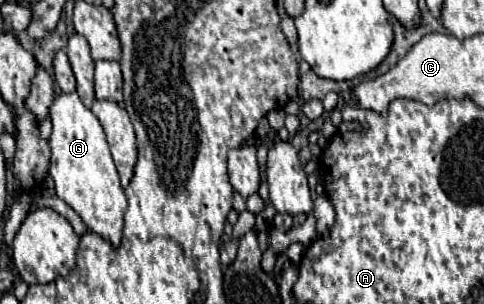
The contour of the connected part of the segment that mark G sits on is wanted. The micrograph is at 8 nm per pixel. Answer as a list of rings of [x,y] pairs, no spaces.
[[[75,91],[57,95],[49,109],[49,115],[53,121],[53,133],[49,139],[49,175],[55,181],[57,197],[63,199],[69,207],[73,207],[73,211],[83,219],[87,229],[111,241],[113,247],[119,247],[127,199],[123,195],[123,187],[119,183],[119,175],[111,159],[109,145],[99,119],[81,103]]]

